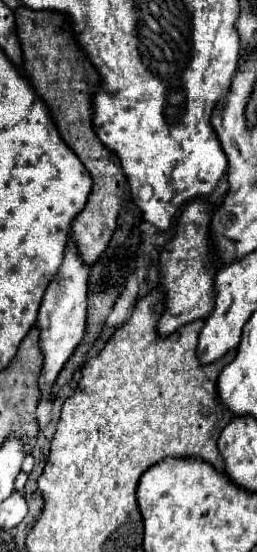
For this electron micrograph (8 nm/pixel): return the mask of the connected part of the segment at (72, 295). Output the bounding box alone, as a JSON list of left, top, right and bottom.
[37,242,89,402]

